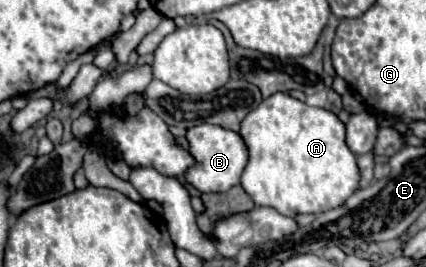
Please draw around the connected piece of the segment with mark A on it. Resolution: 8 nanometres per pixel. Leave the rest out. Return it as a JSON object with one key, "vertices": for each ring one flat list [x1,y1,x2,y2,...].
{"vertices":[[277,92,265,98,243,118,239,136,243,138,249,152,249,162,241,174,241,186,255,202,255,206,275,208,283,216,319,214,341,206,357,190,357,156,345,144,345,124,325,108,307,106,289,94]]}

